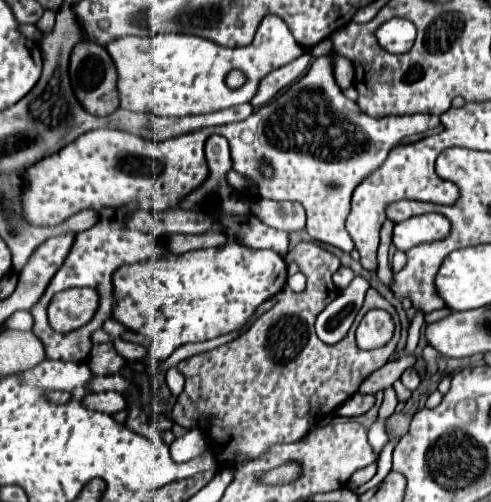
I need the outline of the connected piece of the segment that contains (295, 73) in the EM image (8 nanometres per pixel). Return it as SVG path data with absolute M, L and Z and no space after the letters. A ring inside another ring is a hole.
M302 54L302 56L296 58L294 62L282 66L282 68L272 70L266 78L260 80L258 92L256 92L256 96L252 98L252 106L258 108L258 106L270 102L284 86L288 86L288 84L292 84L294 80L298 80L298 78L304 74L304 70L308 68L308 64L311 64L312 61L313 57L310 56L310 54Z

